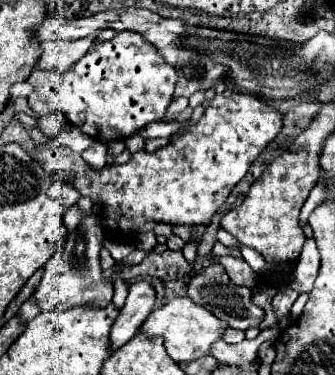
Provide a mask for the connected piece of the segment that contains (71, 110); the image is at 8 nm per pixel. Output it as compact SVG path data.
M121 31L99 47L91 47L85 57L71 67L71 79L67 79L67 73L33 69L27 81L33 85L29 107L37 115L55 111L99 143L109 143L131 137L151 121L163 117L173 99L177 73L143 35Z

